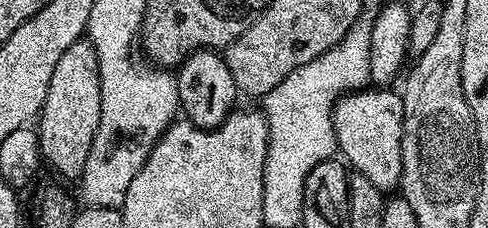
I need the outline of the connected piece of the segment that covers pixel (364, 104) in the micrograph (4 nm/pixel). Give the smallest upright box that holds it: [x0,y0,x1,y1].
[333,88,404,192]

